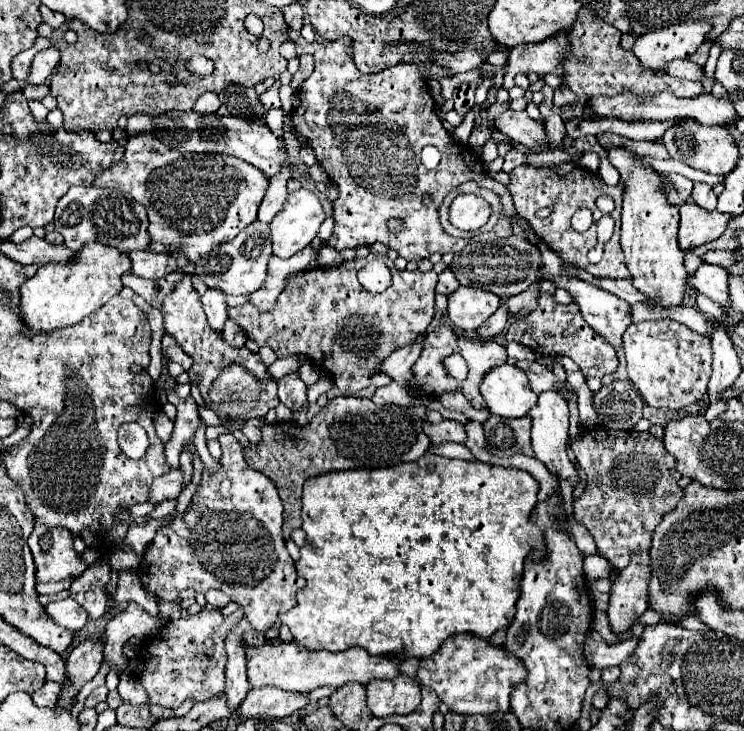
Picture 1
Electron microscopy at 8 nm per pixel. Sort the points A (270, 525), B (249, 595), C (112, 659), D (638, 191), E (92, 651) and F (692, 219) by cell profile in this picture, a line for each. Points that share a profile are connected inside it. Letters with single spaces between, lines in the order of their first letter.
A B
C
D
E
F

